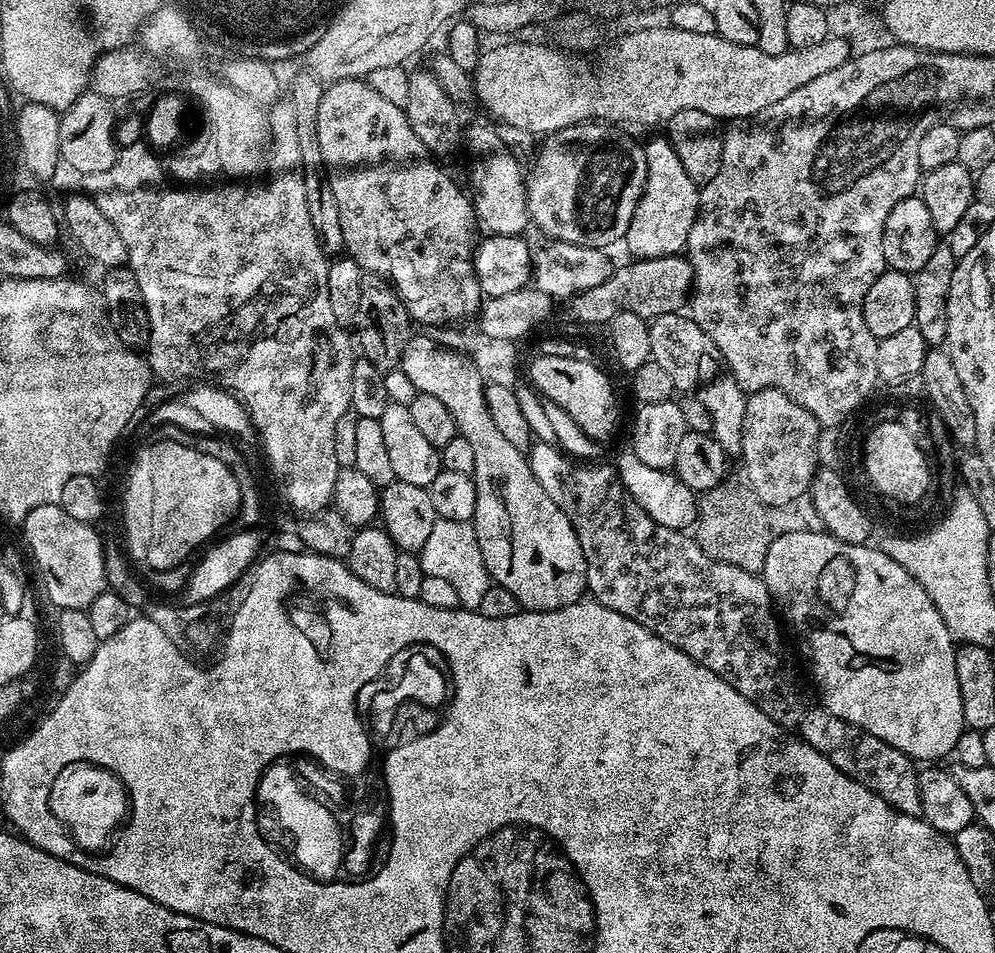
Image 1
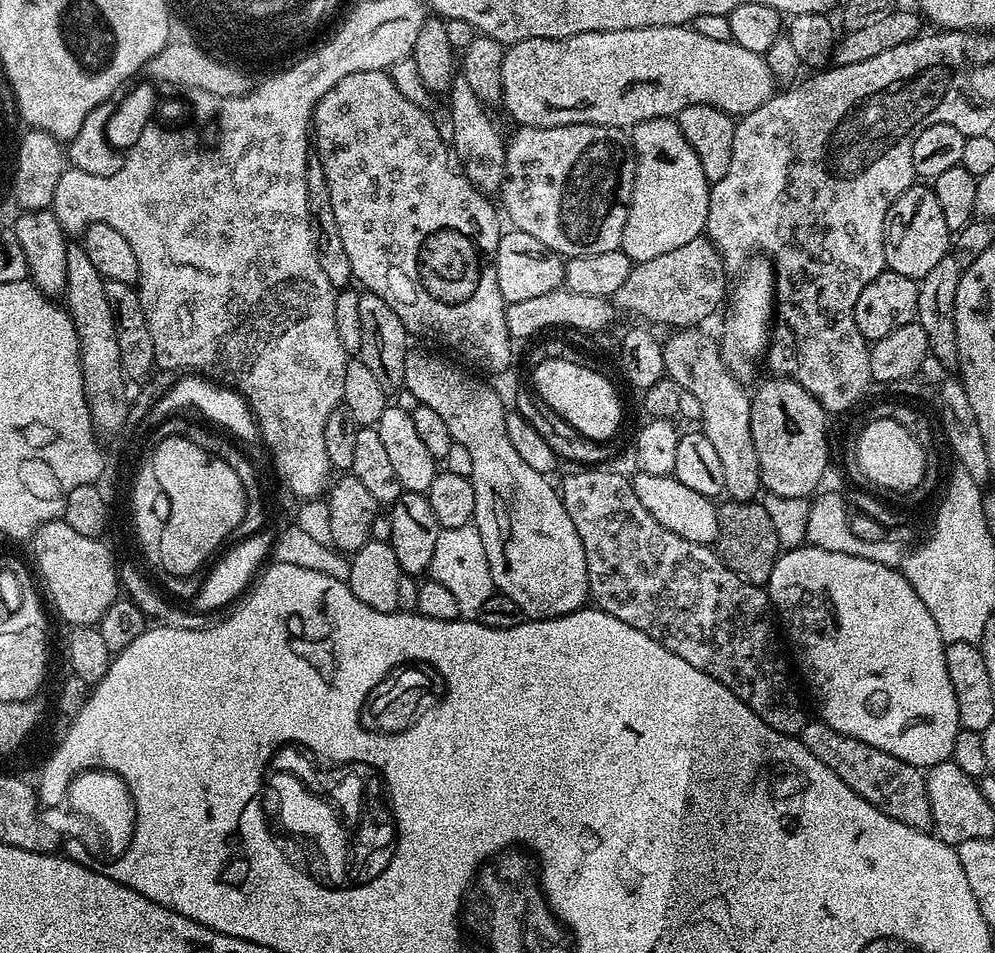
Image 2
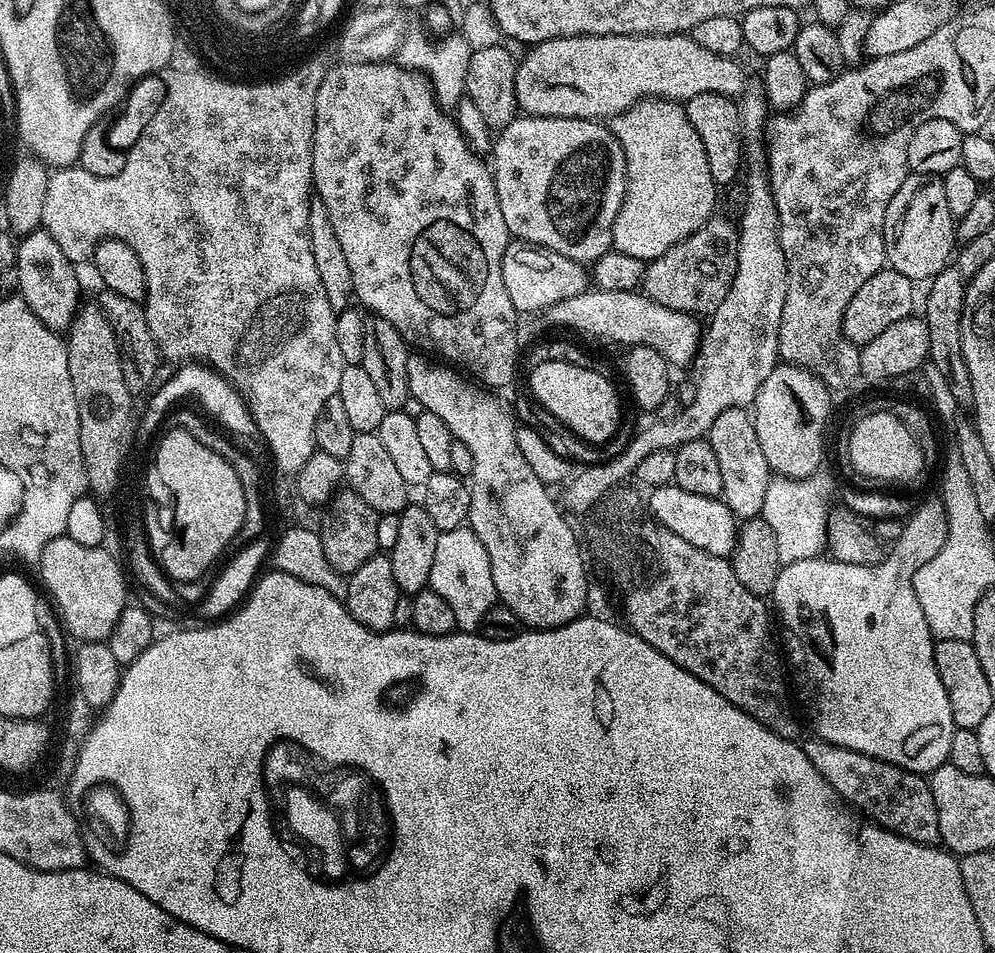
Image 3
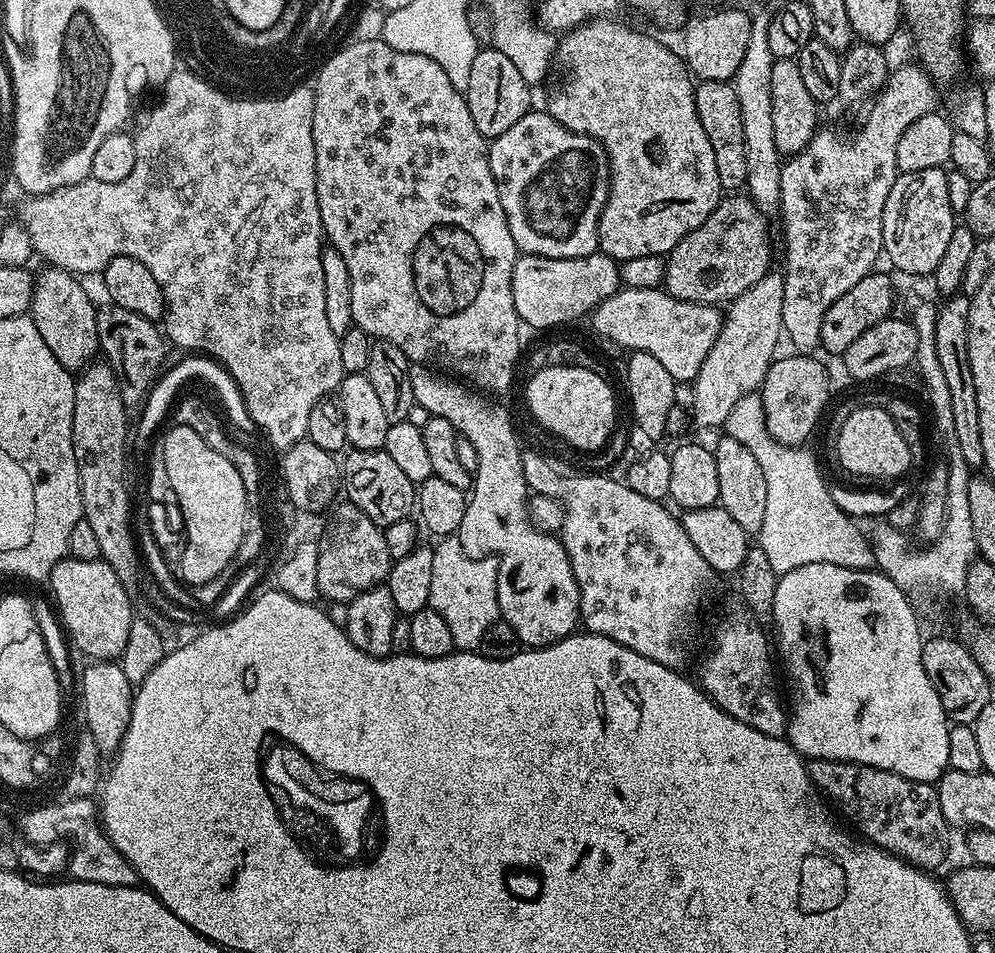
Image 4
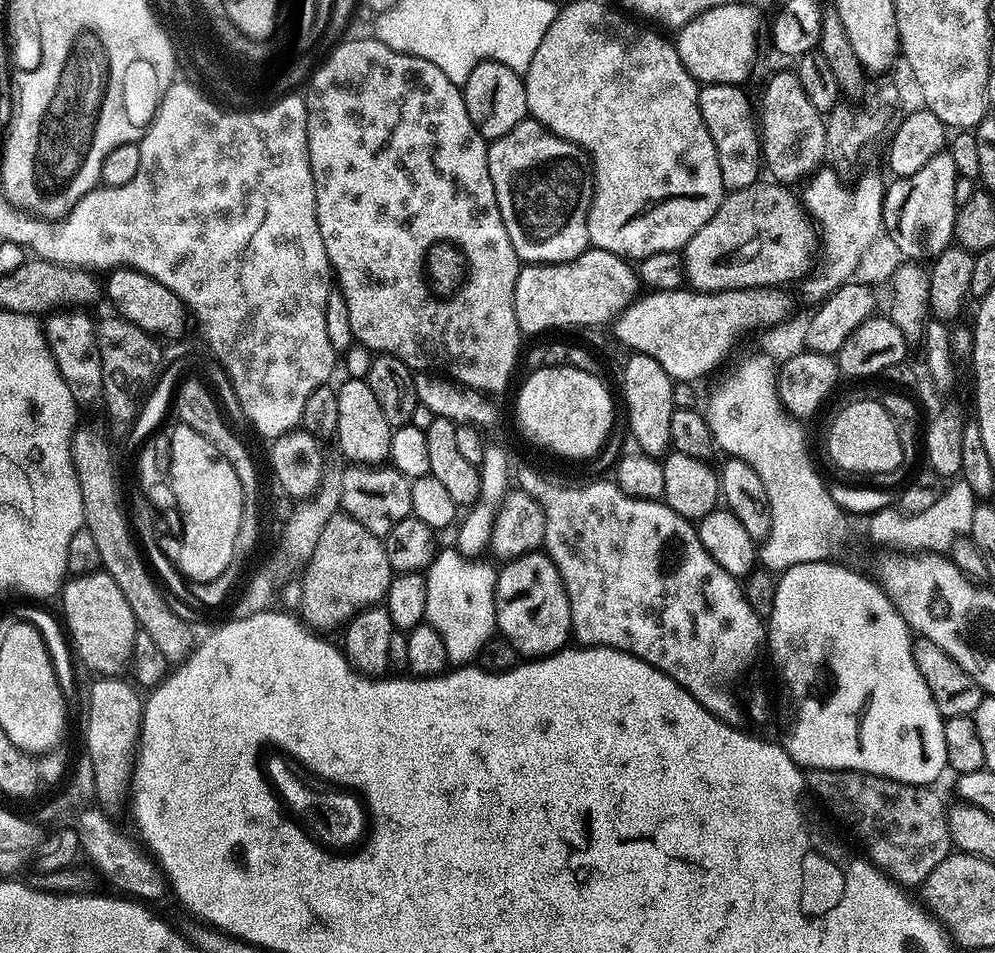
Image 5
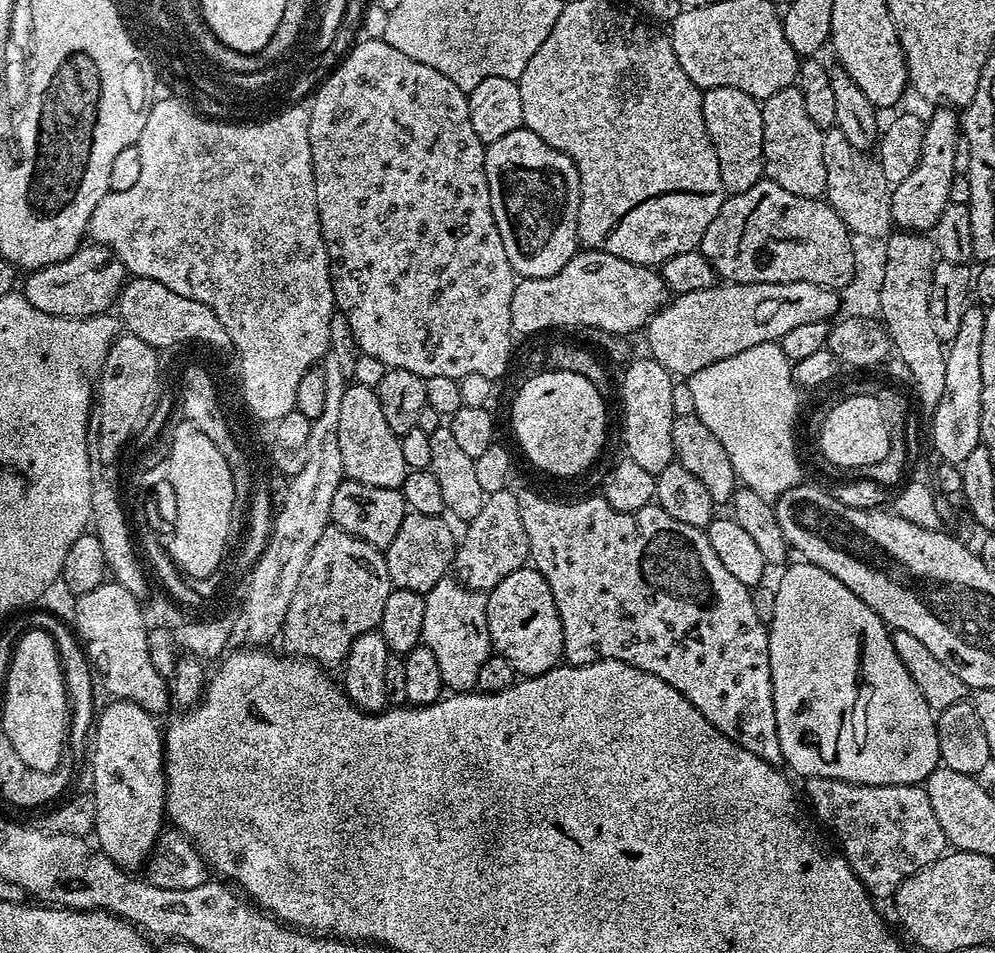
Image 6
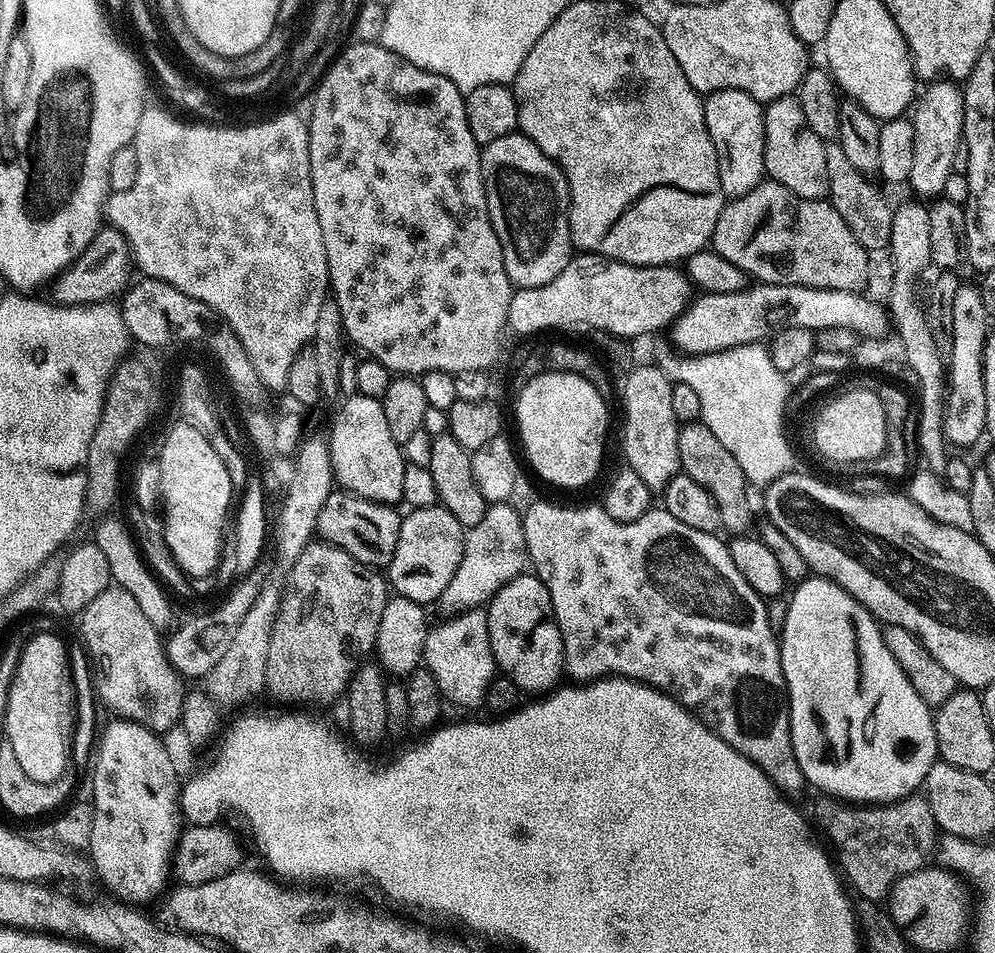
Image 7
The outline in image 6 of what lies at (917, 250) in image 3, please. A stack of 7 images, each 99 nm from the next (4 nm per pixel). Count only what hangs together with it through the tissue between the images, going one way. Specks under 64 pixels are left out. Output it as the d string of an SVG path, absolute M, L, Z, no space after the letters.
M948 106L937 107L933 112L936 113L932 117L929 115L924 125L920 164L914 166L914 174L910 174L906 182L891 189L892 222L900 230L927 233L936 227L936 219L949 203L950 182L956 176L954 150L958 147L958 138L962 135L962 120Z

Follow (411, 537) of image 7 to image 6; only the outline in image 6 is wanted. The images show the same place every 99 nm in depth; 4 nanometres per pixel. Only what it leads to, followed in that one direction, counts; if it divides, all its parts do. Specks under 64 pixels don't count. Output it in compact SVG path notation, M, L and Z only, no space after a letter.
M409 512L405 516L402 526L398 526L398 534L394 534L394 542L390 542L386 550L393 588L426 593L443 576L449 575L456 557L458 536L452 533L447 522L444 516L427 516L417 512Z

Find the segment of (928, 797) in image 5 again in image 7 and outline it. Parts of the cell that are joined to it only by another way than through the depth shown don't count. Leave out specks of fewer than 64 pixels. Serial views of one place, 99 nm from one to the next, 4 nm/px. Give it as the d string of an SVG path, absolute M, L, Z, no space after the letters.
M913 794L903 800L894 800L890 804L875 806L853 806L835 798L820 798L816 804L816 820L822 831L828 835L827 843L832 843L835 863L851 874L856 895L864 902L870 900L883 901L889 889L898 878L916 872L929 863L928 855L933 855L938 844L938 829L934 822L934 814L930 810L927 799L923 795Z

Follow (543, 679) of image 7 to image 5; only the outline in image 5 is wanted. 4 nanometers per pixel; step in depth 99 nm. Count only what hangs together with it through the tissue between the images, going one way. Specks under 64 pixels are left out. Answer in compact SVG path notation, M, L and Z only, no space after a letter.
M543 551L509 560L496 578L496 626L499 635L512 643L524 658L539 658L559 652L572 636L570 602L554 562Z

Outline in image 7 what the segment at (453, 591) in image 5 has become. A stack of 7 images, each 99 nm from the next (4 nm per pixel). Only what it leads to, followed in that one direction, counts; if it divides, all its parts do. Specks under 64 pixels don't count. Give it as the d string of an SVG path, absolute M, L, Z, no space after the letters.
M483 607L471 609L453 618L447 619L446 624L438 628L433 627L429 631L426 642L424 643L423 663L428 672L438 682L438 690L445 701L452 704L461 704L464 708L480 708L484 702L486 690L492 685L494 677L497 675L496 659L492 656L490 646L490 630L488 629L488 614Z

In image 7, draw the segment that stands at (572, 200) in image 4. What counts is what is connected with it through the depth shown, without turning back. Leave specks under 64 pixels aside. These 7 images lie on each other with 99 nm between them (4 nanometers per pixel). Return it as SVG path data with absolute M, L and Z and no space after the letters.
M519 130L483 145L480 161L490 222L494 226L494 234L498 234L502 262L513 285L516 288L537 288L558 278L574 255L568 225L568 183L562 170Z

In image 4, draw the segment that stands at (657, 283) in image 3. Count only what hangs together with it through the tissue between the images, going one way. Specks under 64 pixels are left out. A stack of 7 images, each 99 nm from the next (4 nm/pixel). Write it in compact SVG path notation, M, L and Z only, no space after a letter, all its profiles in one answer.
M725 195L706 222L686 234L686 238L667 253L663 291L676 300L724 306L754 286L769 273L768 263L772 260L768 220L763 214L747 195Z

